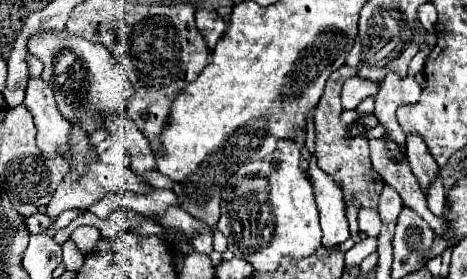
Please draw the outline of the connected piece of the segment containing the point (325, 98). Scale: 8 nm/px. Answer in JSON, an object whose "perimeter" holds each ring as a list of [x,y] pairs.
{"perimeter":[[[342,66],[338,68],[326,82],[324,94],[318,102],[318,108],[314,110],[314,128],[316,128],[316,160],[318,166],[332,176],[344,194],[344,202],[348,204],[352,198],[356,198],[360,202],[362,208],[376,208],[378,206],[378,198],[382,192],[382,178],[380,174],[372,168],[370,162],[370,148],[368,148],[368,140],[362,136],[350,138],[348,136],[348,128],[346,124],[340,122],[340,112],[342,112],[342,104],[340,104],[340,88],[344,84],[344,80],[356,76],[356,70],[350,66]]]}

